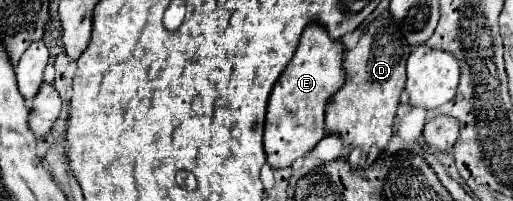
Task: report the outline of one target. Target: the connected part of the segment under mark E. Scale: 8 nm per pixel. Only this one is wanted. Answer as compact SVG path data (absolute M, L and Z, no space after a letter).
M312 22L304 28L300 44L288 62L286 70L276 80L268 98L266 128L264 128L264 150L272 168L286 168L296 158L304 156L324 138L324 110L330 94L342 88L346 82L344 70L346 46L342 40L330 38L328 30Z

